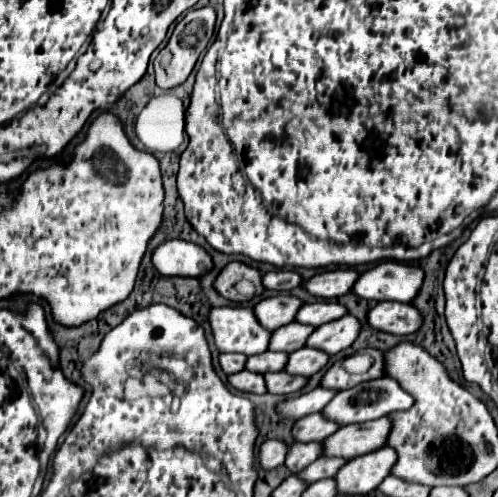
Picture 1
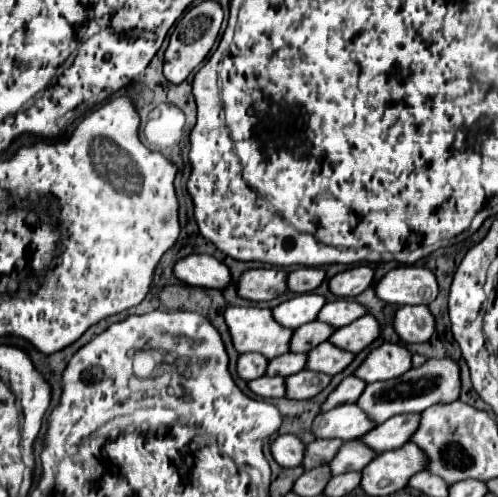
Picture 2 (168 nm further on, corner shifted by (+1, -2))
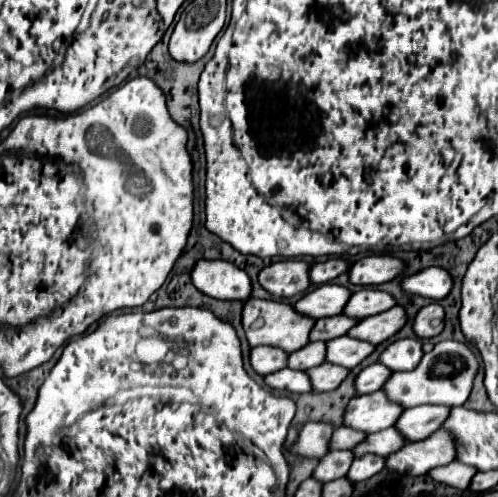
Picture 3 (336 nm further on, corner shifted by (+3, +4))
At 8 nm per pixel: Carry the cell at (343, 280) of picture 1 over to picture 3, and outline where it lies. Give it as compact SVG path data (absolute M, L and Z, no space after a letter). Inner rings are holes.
M365 256L349 268L349 282L357 286L383 284L399 276L403 262L393 256Z

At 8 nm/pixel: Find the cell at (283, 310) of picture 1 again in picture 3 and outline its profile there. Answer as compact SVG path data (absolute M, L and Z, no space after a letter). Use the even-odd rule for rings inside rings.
M321 284L319 288L303 294L293 308L297 312L303 312L303 316L315 316L315 318L325 318L325 316L335 316L343 312L343 306L347 304L351 292L343 286L337 284Z

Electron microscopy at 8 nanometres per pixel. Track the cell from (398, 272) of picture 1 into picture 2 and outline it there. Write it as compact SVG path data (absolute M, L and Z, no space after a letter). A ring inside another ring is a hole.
M399 266L385 274L375 292L389 304L431 304L439 294L439 286L429 268Z

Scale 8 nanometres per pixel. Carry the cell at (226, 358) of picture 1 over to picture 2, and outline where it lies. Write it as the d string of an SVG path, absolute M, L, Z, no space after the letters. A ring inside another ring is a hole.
M241 354L237 362L237 372L243 380L255 380L261 378L267 372L269 360L263 354Z

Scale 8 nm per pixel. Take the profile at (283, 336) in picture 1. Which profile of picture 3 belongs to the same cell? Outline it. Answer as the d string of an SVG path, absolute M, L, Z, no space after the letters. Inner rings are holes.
M337 314L337 316L329 316L329 318L319 318L315 322L315 328L311 328L311 342L315 340L331 340L337 336L343 336L351 326L355 326L357 322L349 316Z

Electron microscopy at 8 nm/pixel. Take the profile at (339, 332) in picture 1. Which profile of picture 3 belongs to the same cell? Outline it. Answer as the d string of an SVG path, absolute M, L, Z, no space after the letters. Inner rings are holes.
M393 306L385 312L379 312L375 316L367 316L363 320L359 320L357 326L353 326L347 332L347 336L365 340L371 344L381 344L387 338L391 338L405 324L405 320L407 320L405 310L401 306Z

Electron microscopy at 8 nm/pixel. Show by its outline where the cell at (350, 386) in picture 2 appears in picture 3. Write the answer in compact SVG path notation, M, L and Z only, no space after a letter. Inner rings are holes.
M371 364L357 374L353 388L357 394L371 394L371 392L379 390L389 376L391 376L389 368L385 368L383 364Z

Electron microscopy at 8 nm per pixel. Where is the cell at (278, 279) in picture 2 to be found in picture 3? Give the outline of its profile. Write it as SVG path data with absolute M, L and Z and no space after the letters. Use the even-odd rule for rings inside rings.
M301 260L275 262L259 272L259 284L273 296L291 298L309 288L309 264Z

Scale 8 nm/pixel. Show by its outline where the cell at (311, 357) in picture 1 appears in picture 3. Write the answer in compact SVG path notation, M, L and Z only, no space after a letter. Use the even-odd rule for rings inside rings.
M339 336L327 342L325 360L331 364L339 364L343 368L355 368L363 358L367 358L375 350L373 344L355 340L349 336Z

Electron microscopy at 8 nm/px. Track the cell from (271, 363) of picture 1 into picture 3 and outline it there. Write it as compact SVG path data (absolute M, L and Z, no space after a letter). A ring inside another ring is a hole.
M309 342L305 348L299 348L287 356L287 368L307 370L323 364L325 360L325 342Z

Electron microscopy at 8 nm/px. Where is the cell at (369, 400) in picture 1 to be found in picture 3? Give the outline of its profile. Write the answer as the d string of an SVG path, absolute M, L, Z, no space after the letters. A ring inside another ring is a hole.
M443 340L435 344L435 348L421 358L417 368L409 372L393 372L393 376L387 378L387 384L383 384L381 390L387 392L387 398L395 400L395 404L403 404L403 408L421 406L421 404L461 406L471 392L477 368L479 362L467 344L455 340Z

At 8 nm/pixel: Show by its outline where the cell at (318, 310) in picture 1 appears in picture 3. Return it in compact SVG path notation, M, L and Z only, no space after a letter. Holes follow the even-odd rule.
M359 290L347 300L343 314L355 320L361 320L365 316L373 316L383 310L389 310L391 306L395 306L395 300L391 298L391 294L381 290Z

